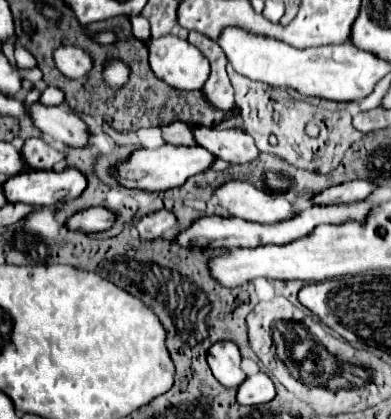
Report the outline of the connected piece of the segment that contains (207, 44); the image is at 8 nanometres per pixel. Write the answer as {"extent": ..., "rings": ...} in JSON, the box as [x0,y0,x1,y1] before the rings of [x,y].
{"extent":[188,31,235,111],"rings":[[[198,31],[190,33],[188,41],[192,45],[196,45],[204,53],[204,57],[208,57],[208,61],[212,65],[210,79],[204,85],[204,93],[206,93],[208,101],[221,111],[229,111],[235,106],[235,99],[234,89],[226,72],[228,59],[226,59],[224,51],[220,49],[220,45],[216,41],[212,41],[210,37],[206,37]]]}

